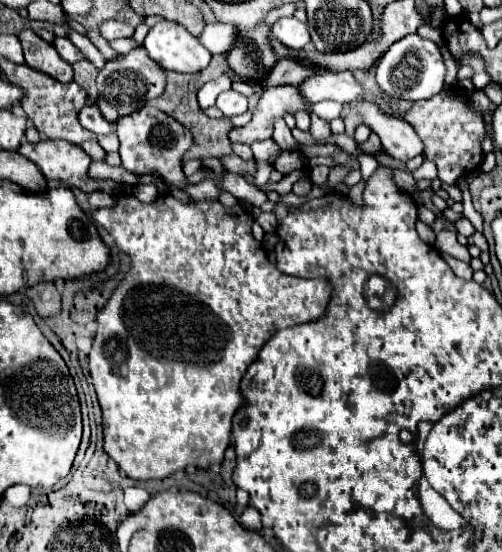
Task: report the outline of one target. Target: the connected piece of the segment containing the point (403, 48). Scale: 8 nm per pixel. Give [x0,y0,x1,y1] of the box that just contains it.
[377,33,447,101]

